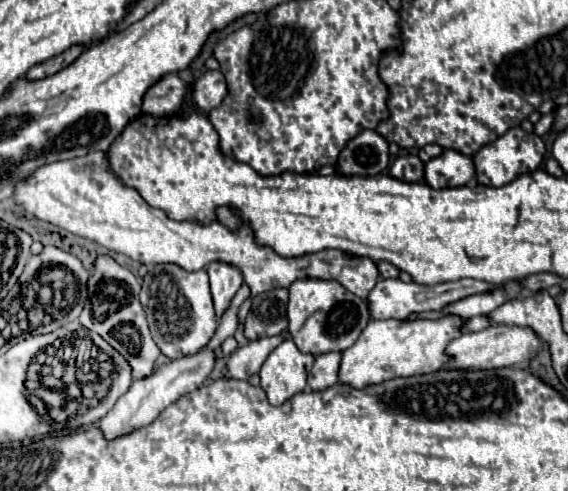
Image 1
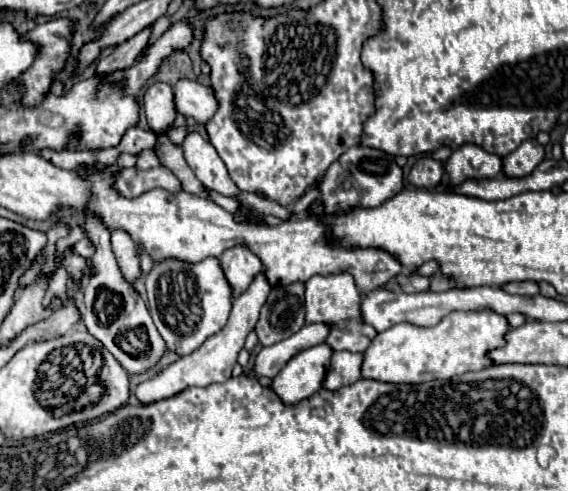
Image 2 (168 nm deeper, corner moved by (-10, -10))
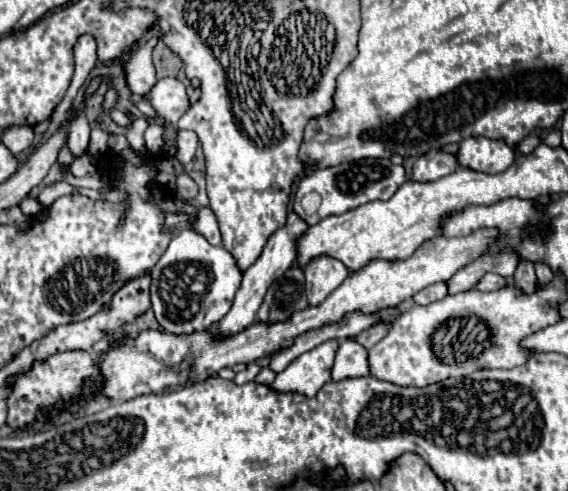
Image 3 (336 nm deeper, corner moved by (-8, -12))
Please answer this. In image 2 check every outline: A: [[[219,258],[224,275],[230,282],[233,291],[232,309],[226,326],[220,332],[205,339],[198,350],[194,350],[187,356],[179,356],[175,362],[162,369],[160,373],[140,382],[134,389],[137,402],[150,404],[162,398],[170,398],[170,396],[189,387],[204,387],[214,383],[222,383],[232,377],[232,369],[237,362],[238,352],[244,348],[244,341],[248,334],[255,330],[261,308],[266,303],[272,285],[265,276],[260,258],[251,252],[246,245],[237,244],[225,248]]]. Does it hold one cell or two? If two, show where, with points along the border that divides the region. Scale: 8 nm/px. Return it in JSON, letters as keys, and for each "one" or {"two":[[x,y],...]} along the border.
{"A":{"two":[[262,271],[242,291],[233,297]]}}

